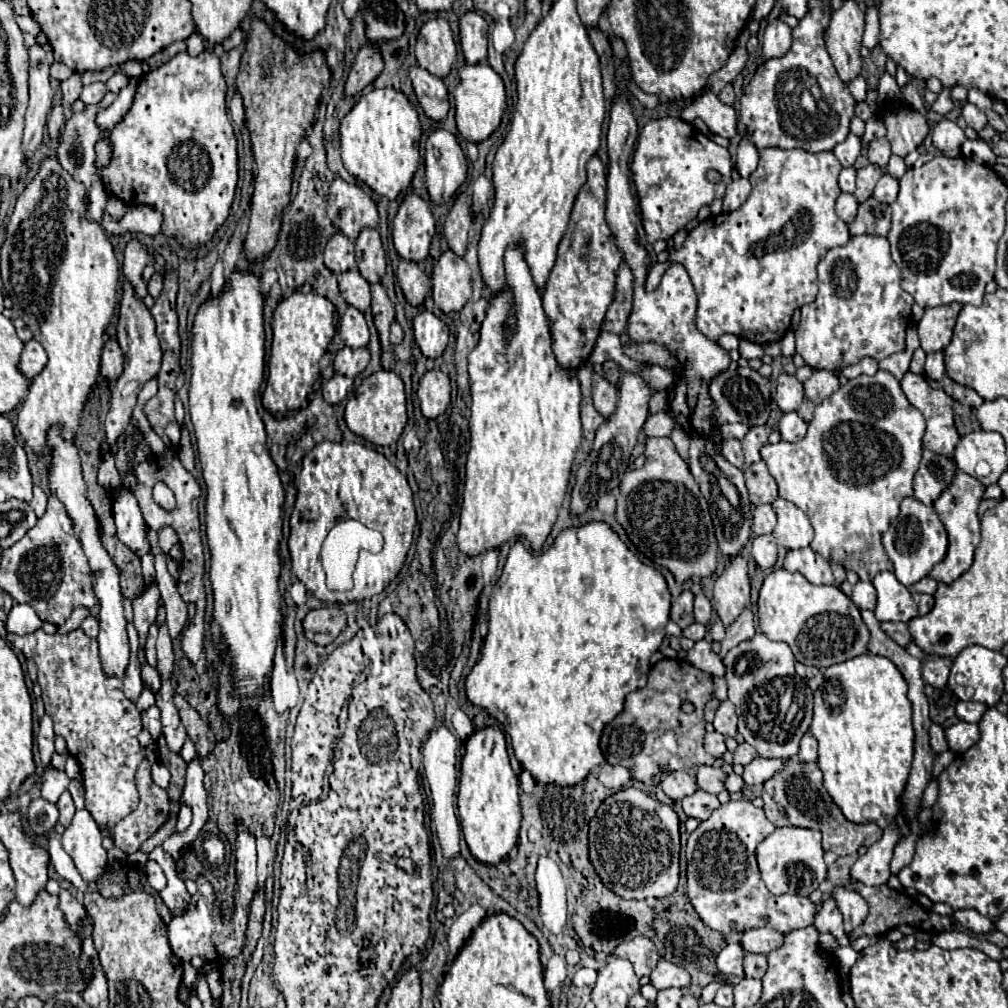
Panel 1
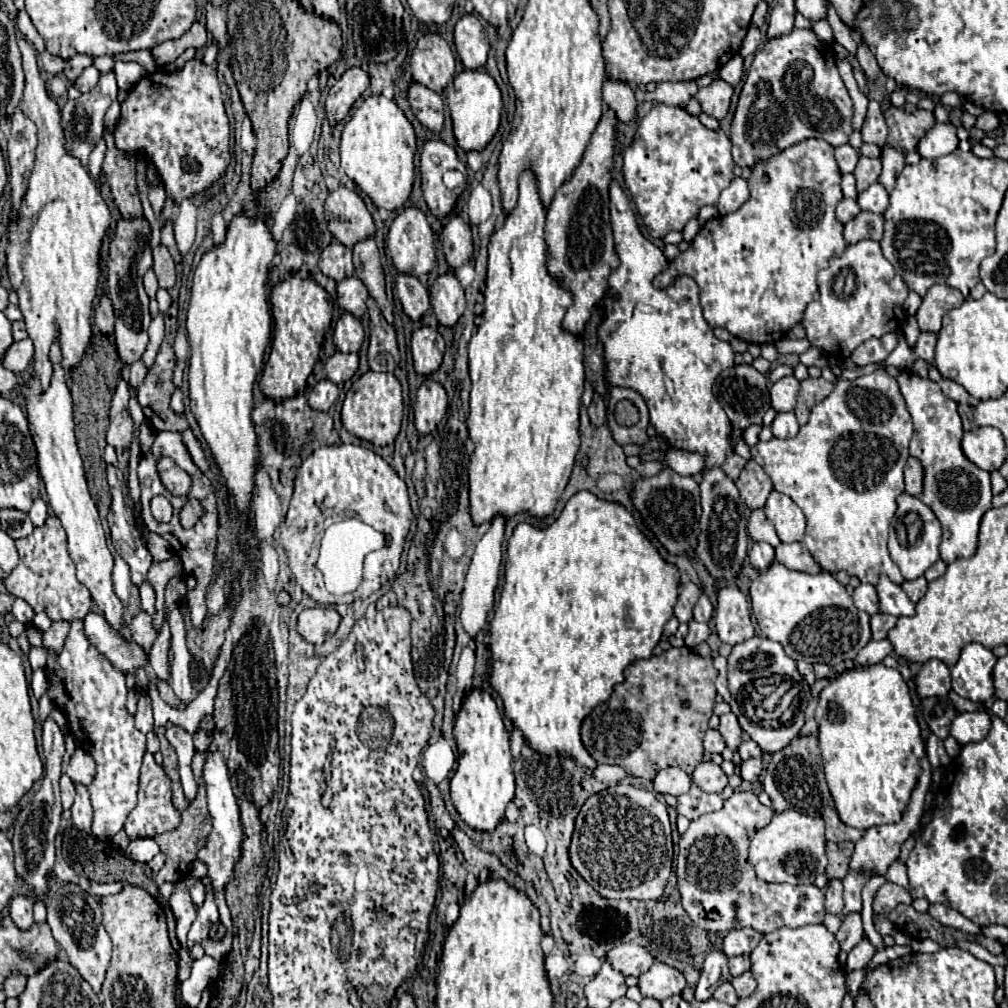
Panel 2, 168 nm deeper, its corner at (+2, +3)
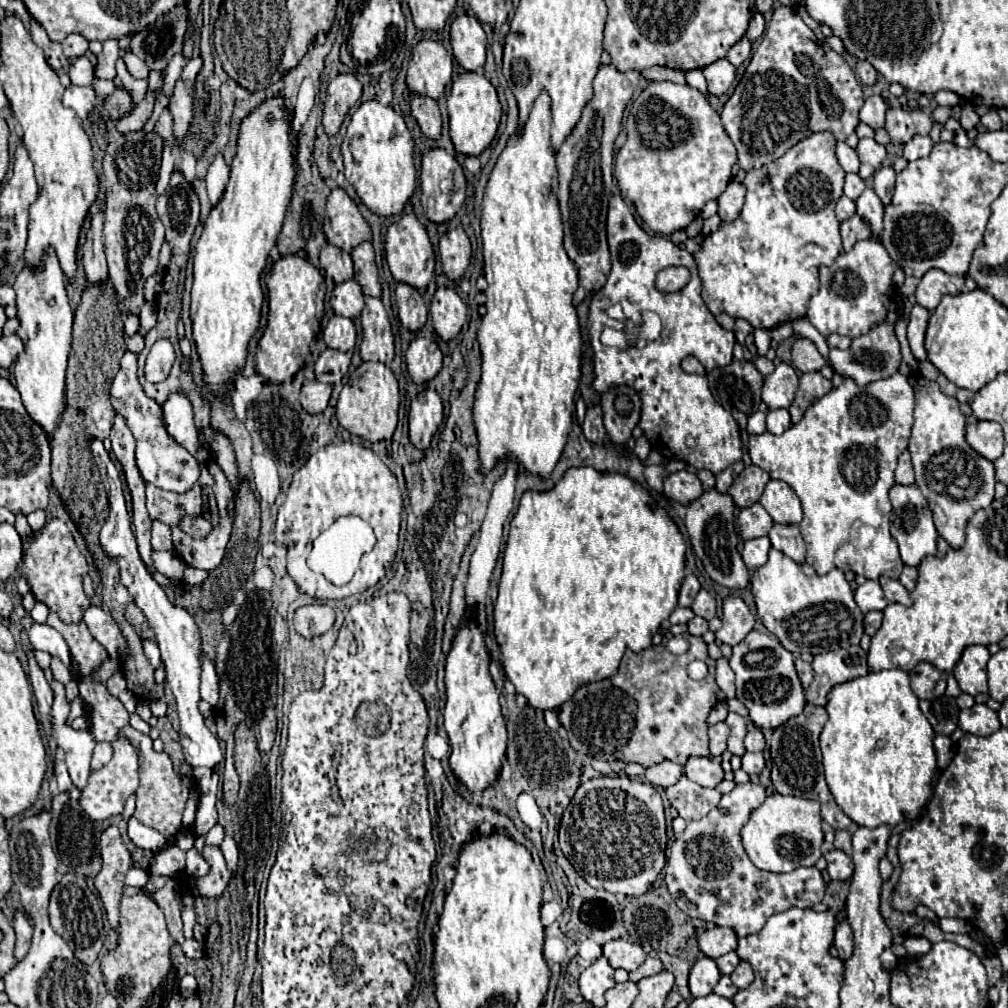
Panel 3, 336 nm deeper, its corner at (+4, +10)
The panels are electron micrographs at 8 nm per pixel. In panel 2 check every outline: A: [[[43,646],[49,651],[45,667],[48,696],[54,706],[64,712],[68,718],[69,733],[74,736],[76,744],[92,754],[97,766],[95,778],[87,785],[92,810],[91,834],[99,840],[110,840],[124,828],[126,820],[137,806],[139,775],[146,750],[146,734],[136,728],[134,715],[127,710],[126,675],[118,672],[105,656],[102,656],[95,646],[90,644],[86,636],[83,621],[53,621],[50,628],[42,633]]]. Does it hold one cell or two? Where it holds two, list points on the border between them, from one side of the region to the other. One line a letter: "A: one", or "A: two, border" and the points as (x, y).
A: two, border (71, 623), (59, 653), (56, 654), (51, 650), (49, 651)

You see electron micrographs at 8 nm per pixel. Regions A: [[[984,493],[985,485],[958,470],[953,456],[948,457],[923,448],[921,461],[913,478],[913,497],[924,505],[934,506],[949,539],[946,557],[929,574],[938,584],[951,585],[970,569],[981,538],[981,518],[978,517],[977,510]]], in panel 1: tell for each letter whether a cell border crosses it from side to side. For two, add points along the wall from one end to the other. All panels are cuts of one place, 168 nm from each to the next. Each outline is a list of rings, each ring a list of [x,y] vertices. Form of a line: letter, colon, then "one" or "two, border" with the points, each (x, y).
A: two, border (957, 469), (953, 480), (935, 499), (934, 505)

